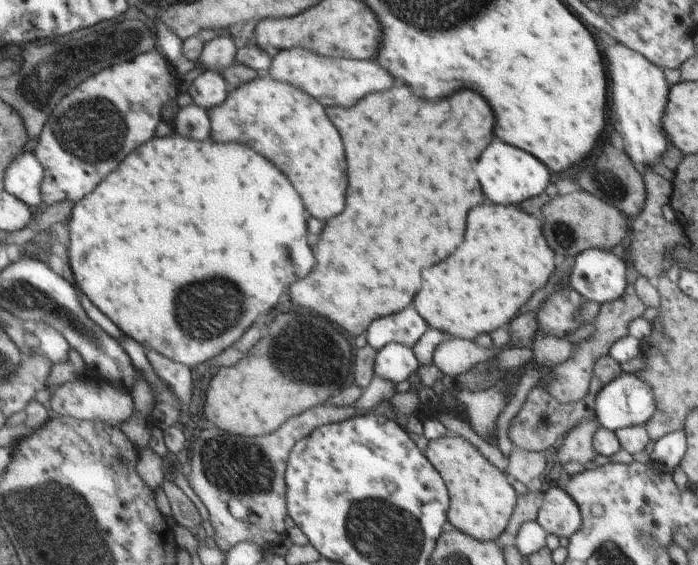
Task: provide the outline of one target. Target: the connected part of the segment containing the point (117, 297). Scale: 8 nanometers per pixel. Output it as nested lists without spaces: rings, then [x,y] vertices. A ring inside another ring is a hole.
[[[174,134],[174,136],[166,136],[166,138],[154,138],[154,140],[146,142],[146,144],[142,144],[142,148],[138,148],[138,152],[134,152],[134,156],[130,156],[130,160],[122,160],[122,164],[118,166],[118,172],[110,172],[110,176],[106,176],[106,180],[102,180],[102,184],[98,184],[98,188],[94,188],[94,192],[90,192],[90,195],[84,196],[82,200],[75,202],[74,208],[72,208],[72,216],[68,223],[70,242],[68,242],[67,256],[69,257],[69,264],[75,276],[75,286],[80,289],[80,292],[87,296],[92,304],[100,308],[100,312],[114,322],[125,335],[136,340],[136,342],[141,344],[146,350],[154,350],[154,352],[158,352],[158,354],[162,354],[162,356],[167,356],[170,360],[174,360],[174,362],[189,366],[191,369],[194,368],[196,364],[200,362],[206,363],[214,356],[224,352],[226,348],[234,346],[234,342],[238,342],[242,336],[246,336],[244,330],[254,328],[254,324],[256,324],[264,314],[267,312],[269,315],[272,314],[272,310],[276,310],[276,304],[280,304],[280,302],[286,300],[284,296],[282,297],[282,294],[284,294],[284,290],[286,290],[288,286],[290,287],[296,278],[306,276],[306,274],[314,268],[314,254],[312,254],[312,250],[310,250],[310,246],[308,246],[308,238],[306,238],[306,236],[308,236],[306,218],[308,218],[308,216],[306,216],[306,208],[304,208],[304,204],[302,204],[298,192],[296,192],[294,186],[290,184],[290,180],[288,180],[268,158],[264,158],[264,156],[258,154],[256,150],[252,150],[252,148],[248,148],[248,146],[242,146],[242,144],[238,144],[238,142],[218,144],[218,142],[212,142],[210,138],[204,140],[204,142],[198,142],[198,140],[190,140],[190,138],[184,138],[184,136],[180,136],[180,134]],[[206,278],[226,278],[226,280],[236,282],[236,284],[226,284],[226,310],[222,310],[222,306],[216,302],[216,284],[214,284],[212,280],[206,280]]]

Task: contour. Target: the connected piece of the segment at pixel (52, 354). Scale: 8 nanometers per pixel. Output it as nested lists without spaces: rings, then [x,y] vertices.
[[[37,322],[31,325],[32,332],[40,340],[39,350],[53,365],[62,364],[70,356],[71,346],[64,340],[60,332],[56,332],[52,326]]]

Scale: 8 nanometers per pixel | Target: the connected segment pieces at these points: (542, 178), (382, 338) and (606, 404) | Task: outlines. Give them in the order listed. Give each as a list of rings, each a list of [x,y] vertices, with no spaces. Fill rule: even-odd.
[[[492,140],[478,158],[476,176],[484,190],[484,194],[494,204],[516,204],[522,200],[532,198],[546,190],[550,182],[549,168],[529,152],[516,148],[511,144],[504,144],[502,140]]]
[[[410,304],[406,310],[377,318],[366,329],[366,342],[376,352],[387,344],[403,344],[413,349],[418,339],[428,330],[428,322]]]
[[[622,372],[618,378],[608,382],[596,394],[595,411],[599,425],[611,431],[620,428],[645,425],[656,410],[656,400],[648,382],[640,380],[637,373]]]

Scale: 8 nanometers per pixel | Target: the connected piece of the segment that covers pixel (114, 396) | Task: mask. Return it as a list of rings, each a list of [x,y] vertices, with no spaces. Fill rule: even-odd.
[[[76,377],[62,386],[54,386],[50,390],[50,409],[58,415],[77,418],[83,421],[105,422],[114,427],[120,426],[124,420],[128,420],[134,412],[134,400],[132,396],[118,388],[108,384],[108,388],[90,388],[92,382],[86,382],[86,378]]]

